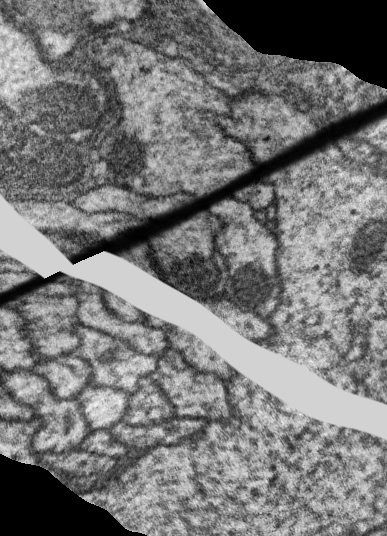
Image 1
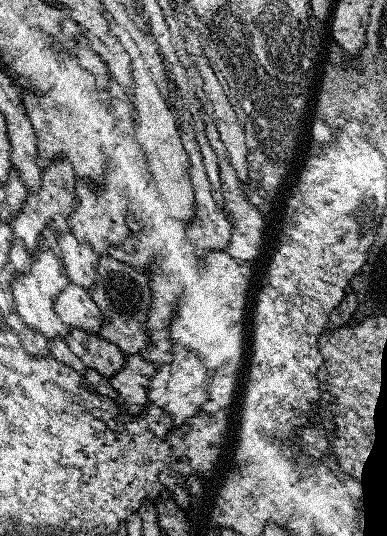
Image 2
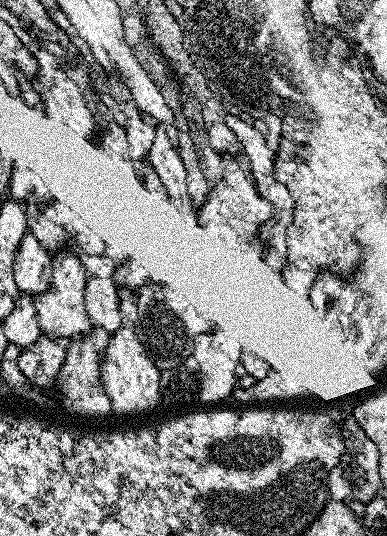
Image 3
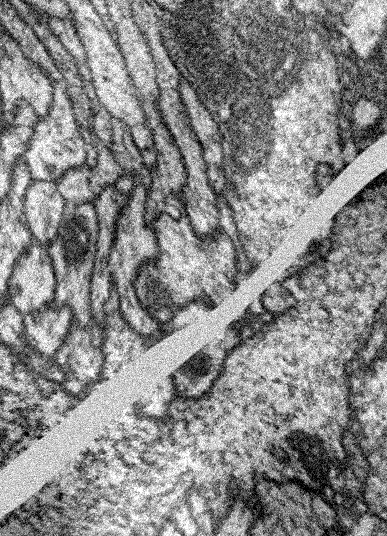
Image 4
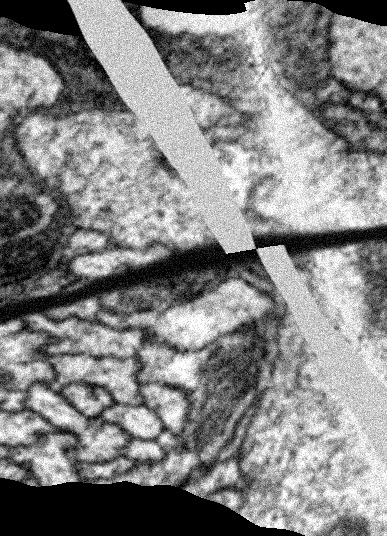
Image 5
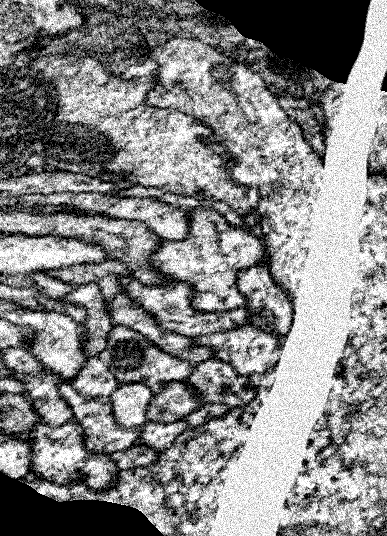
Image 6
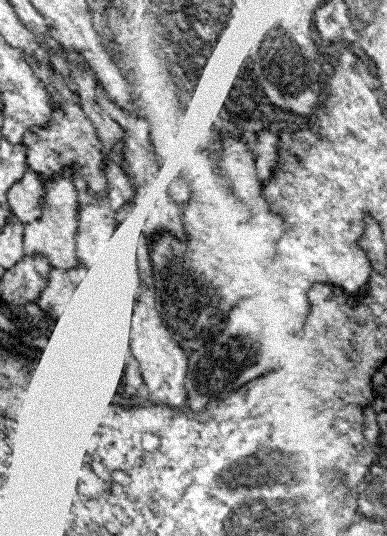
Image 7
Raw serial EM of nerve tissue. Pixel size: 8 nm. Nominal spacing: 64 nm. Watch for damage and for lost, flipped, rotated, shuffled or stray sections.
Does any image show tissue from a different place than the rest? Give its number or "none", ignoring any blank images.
none

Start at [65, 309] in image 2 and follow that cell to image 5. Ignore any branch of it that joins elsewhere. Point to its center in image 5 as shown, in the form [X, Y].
[142, 421]

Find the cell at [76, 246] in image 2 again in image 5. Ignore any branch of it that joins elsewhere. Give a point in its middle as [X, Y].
[87, 400]

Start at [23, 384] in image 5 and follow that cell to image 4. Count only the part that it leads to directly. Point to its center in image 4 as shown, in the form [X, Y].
[81, 183]

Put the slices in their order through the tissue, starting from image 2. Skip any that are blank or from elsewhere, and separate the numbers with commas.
2, 6, 4, 1, 3, 7, 5

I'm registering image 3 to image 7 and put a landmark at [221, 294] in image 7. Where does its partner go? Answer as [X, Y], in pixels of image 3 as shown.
[190, 320]

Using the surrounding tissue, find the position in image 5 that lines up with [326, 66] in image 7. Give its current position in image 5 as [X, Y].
[11, 169]

